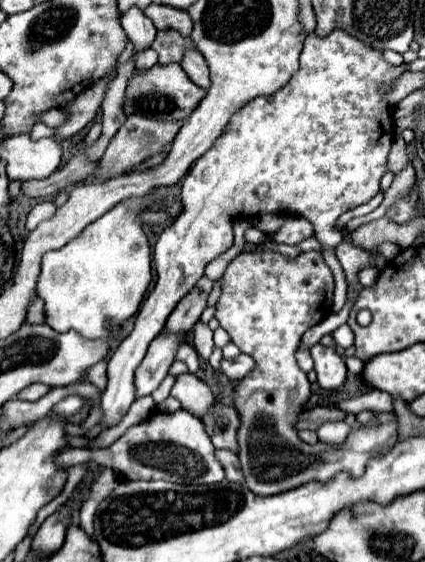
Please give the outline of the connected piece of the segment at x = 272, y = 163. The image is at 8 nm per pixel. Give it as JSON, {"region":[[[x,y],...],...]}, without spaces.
{"region":[[[335,29],[329,37],[317,37],[317,33],[309,33],[305,37],[305,45],[299,59],[299,71],[269,97],[257,97],[249,101],[241,111],[233,115],[223,135],[215,141],[215,145],[195,161],[183,179],[181,215],[161,233],[153,257],[157,269],[157,283],[149,297],[143,301],[141,311],[137,313],[133,331],[121,341],[107,363],[107,387],[101,393],[99,405],[105,413],[103,427],[115,425],[127,413],[129,405],[135,401],[135,369],[147,353],[149,343],[161,333],[167,317],[187,295],[187,291],[203,277],[203,271],[209,261],[225,253],[233,245],[233,219],[239,215],[259,217],[265,213],[287,213],[301,215],[315,227],[315,237],[325,247],[323,259],[331,267],[335,275],[335,301],[333,311],[341,311],[347,299],[347,281],[339,261],[333,255],[333,247],[343,241],[343,233],[335,229],[335,221],[345,211],[351,211],[367,201],[371,201],[379,193],[379,181],[387,171],[387,153],[391,149],[394,135],[394,120],[391,116],[389,103],[385,101],[385,93],[381,87],[393,85],[397,77],[407,71],[407,67],[393,67],[383,59],[383,51],[373,49],[369,45],[361,45],[349,33]]]}

